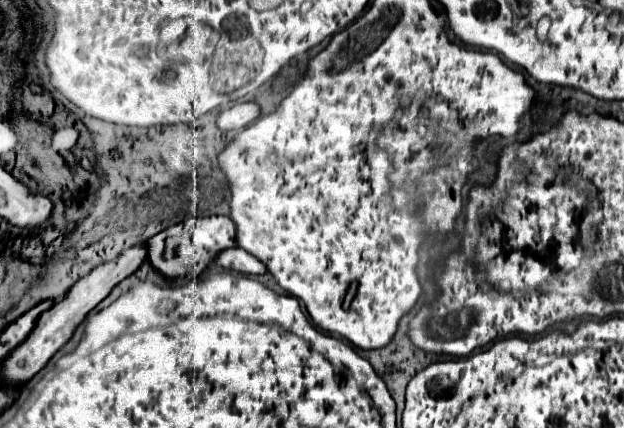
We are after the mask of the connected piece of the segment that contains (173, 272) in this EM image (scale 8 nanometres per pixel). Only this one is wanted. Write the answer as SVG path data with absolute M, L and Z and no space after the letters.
M212 215L212 217L190 217L186 219L182 225L178 225L178 233L182 237L182 243L180 247L176 249L176 259L174 261L166 261L164 259L164 253L162 253L162 239L164 239L164 233L158 235L158 241L156 237L150 241L150 253L148 253L148 259L150 263L166 277L192 277L192 275L198 275L206 269L206 265L220 253L220 249L226 249L226 247L234 247L234 223L230 221L230 217L222 217L222 215Z

